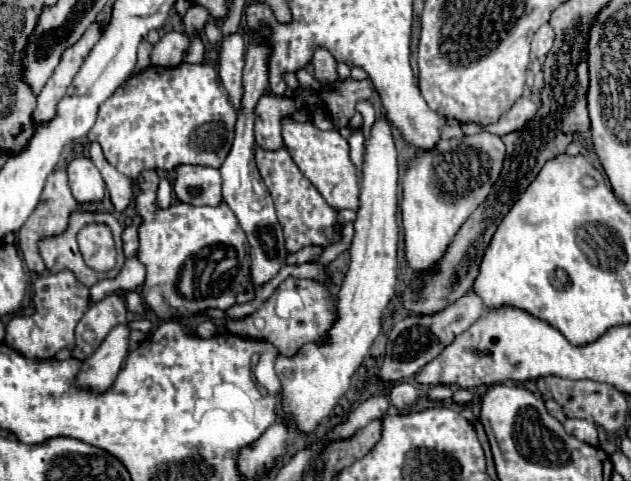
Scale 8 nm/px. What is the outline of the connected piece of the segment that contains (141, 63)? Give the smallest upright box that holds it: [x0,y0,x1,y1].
[134,40,150,72]

